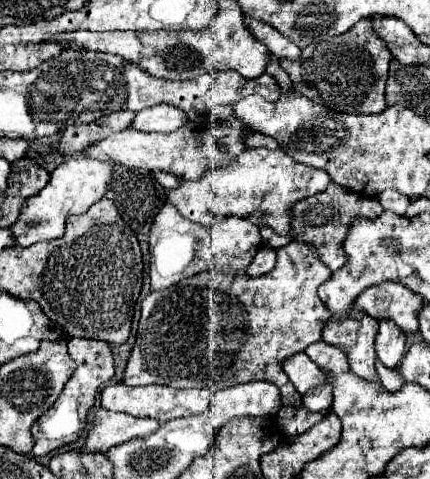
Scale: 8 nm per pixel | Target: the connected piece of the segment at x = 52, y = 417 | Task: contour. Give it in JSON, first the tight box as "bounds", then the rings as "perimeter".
{"bounds":[33,339,115,457],"perimeter":[[[69,339],[67,343],[69,347],[69,357],[77,363],[75,373],[71,375],[71,379],[65,383],[59,399],[53,403],[53,407],[49,411],[45,411],[35,423],[33,423],[33,439],[35,439],[35,447],[33,447],[33,455],[35,457],[43,457],[47,453],[51,453],[53,449],[75,441],[83,427],[85,427],[85,417],[87,411],[95,405],[95,395],[97,391],[113,377],[115,367],[113,367],[113,357],[111,357],[111,349],[105,341],[95,341],[95,339]]]}

